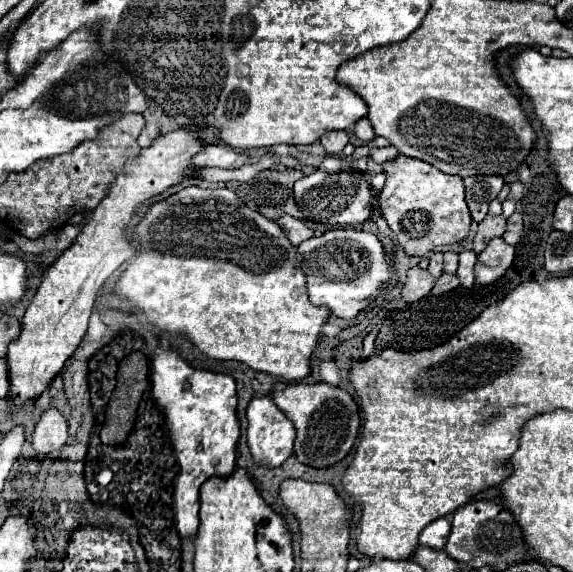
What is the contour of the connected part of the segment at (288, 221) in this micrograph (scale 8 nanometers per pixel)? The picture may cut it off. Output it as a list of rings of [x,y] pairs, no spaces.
[[[280,216],[278,218],[278,224],[280,224],[280,228],[284,230],[284,234],[286,234],[286,238],[294,244],[294,246],[298,246],[298,244],[302,244],[306,238],[312,238],[314,236],[314,230],[312,228],[308,228],[304,222],[300,222],[298,218],[294,218],[294,216]]]

